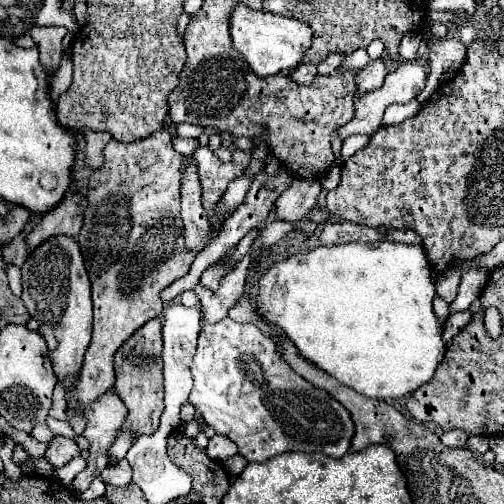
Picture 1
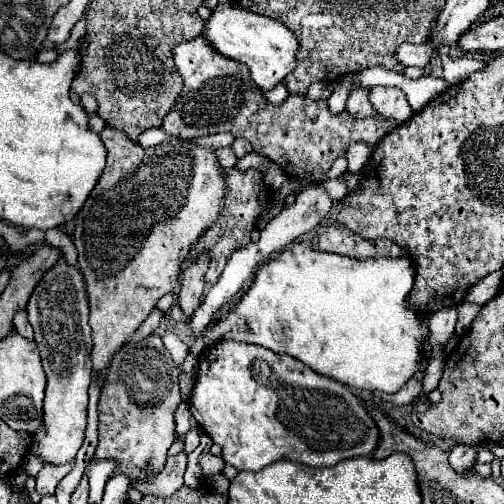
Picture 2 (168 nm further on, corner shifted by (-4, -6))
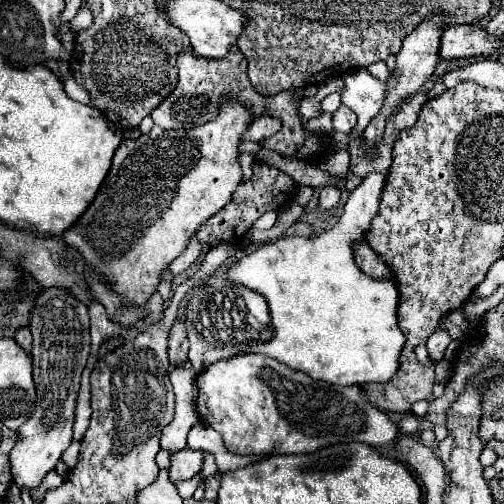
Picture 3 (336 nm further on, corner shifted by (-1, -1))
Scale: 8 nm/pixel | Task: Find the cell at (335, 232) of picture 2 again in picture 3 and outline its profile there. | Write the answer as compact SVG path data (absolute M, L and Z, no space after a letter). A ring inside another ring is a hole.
M359 243L357 249L355 249L355 261L359 265L359 269L377 279L377 281L383 281L383 279L393 279L393 273L391 269L387 269L387 265L381 261L381 257L367 245L367 243Z

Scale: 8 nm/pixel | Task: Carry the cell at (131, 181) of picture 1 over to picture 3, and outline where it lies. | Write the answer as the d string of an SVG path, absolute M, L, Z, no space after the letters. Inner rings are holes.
M229 97L219 105L219 115L213 121L189 129L187 133L181 133L181 129L167 131L153 127L147 135L127 139L119 145L111 171L105 177L95 201L75 223L75 227L65 231L63 239L67 239L67 243L75 247L89 265L103 269L103 273L115 281L115 293L123 297L125 305L143 305L155 293L155 281L159 281L157 275L185 251L197 227L231 201L233 191L243 181L239 143L251 123L253 113L249 113L245 103Z

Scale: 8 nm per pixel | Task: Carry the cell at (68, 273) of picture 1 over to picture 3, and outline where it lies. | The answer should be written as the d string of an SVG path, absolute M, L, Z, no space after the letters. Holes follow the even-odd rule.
M43 289L35 301L31 325L33 333L33 381L37 389L37 407L33 421L19 429L19 439L9 453L13 483L31 491L43 477L55 469L61 453L73 441L73 411L79 391L79 379L89 357L89 315L87 307L71 297L67 289Z

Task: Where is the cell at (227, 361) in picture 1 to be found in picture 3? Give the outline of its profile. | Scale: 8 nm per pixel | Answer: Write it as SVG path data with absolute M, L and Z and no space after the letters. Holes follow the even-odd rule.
M239 355L231 361L219 361L197 375L197 411L203 423L211 425L225 441L227 449L237 455L283 455L283 453L311 453L319 447L333 443L371 443L383 447L397 435L397 425L375 405L371 405L359 387L339 387L323 381L315 381L305 373L287 369L279 361L267 355Z

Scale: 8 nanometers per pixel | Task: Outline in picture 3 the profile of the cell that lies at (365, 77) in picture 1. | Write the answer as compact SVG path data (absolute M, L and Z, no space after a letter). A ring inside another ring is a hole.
M341 105L341 107L333 113L333 129L335 129L335 131L349 133L355 125L357 125L355 113L351 113L351 109L347 109L345 105Z

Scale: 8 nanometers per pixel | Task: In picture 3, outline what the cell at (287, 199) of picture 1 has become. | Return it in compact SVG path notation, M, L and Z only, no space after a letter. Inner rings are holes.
M329 185L329 189L323 187L321 193L319 193L319 205L323 209L331 209L339 201L339 197L341 197L341 189L339 187L335 187L335 185Z

